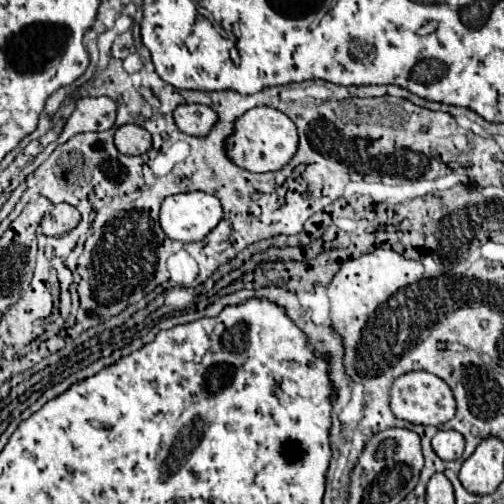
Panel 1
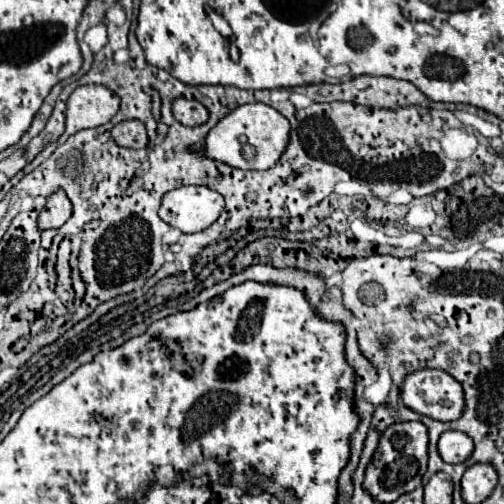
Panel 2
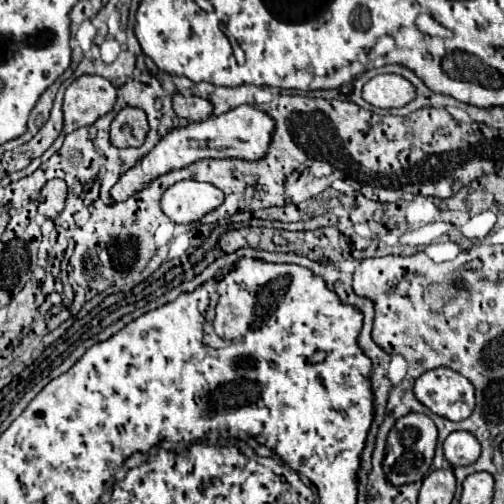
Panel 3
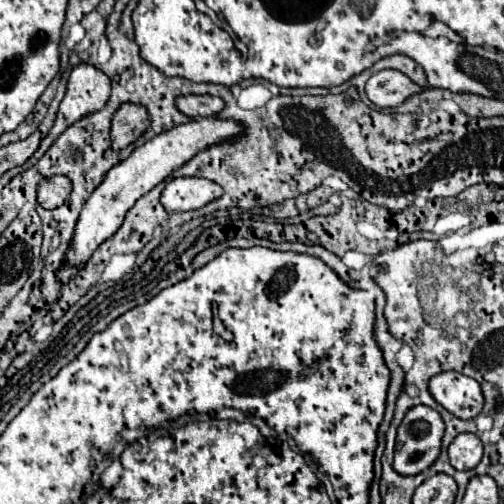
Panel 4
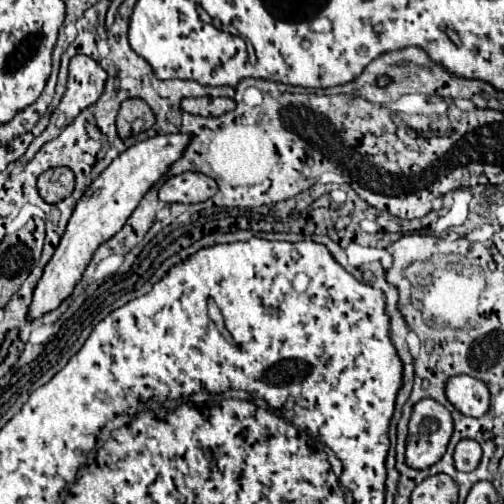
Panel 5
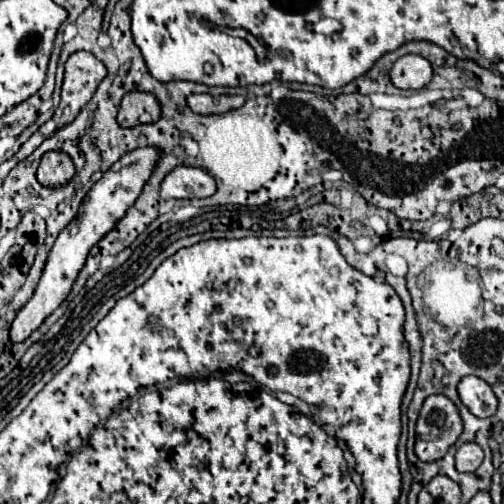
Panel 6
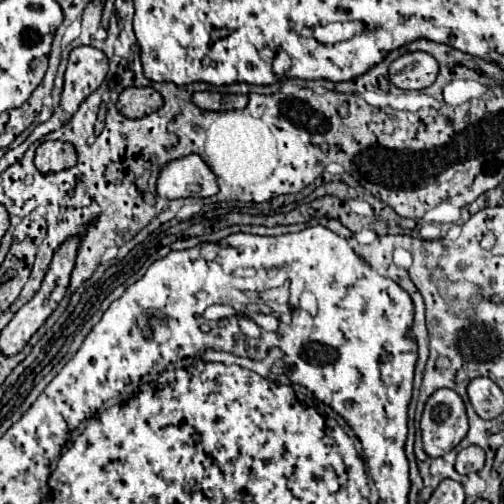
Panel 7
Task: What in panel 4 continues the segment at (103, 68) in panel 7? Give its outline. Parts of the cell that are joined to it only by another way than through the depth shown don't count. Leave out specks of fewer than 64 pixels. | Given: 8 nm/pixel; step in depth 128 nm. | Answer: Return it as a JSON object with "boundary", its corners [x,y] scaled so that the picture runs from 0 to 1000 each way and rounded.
{"boundary":[[[155,127],[135,159],[135,179],[119,202],[111,246],[79,286],[79,313],[95,290],[147,242],[210,210],[218,194],[218,155],[183,127]]]}

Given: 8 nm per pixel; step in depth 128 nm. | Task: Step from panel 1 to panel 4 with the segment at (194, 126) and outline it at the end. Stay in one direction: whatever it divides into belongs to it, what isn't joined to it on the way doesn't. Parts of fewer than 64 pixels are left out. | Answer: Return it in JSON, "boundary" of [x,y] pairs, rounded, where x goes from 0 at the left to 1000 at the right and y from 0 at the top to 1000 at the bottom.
{"boundary":[[[413,187],[409,190],[353,190],[349,214],[373,234],[401,234],[401,230],[429,230],[444,214],[444,202],[440,194],[413,190]]]}

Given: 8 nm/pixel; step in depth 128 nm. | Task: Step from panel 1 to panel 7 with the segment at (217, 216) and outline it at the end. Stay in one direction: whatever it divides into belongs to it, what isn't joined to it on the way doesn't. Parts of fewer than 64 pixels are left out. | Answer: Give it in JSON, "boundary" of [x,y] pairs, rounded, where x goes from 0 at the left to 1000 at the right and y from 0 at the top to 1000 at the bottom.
{"boundary":[[[389,306],[341,317],[329,325],[313,353],[313,385],[329,397],[345,393],[413,393],[433,381],[429,349]]]}

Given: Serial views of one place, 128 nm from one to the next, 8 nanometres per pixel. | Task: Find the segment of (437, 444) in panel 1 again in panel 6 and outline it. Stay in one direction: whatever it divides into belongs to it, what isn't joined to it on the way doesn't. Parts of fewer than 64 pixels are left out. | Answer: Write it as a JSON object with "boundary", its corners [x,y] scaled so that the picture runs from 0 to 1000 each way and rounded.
{"boundary":[[[940,877],[917,881],[905,897],[905,933],[909,937],[944,937],[944,929],[956,921],[956,909],[960,909],[960,897],[948,881]]]}

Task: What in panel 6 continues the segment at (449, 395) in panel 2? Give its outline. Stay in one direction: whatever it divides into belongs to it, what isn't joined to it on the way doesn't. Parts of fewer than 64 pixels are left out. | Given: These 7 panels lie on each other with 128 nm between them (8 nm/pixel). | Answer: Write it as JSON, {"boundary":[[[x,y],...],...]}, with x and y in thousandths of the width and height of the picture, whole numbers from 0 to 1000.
{"boundary":[[[921,746],[909,758],[909,786],[917,802],[948,829],[968,829],[988,810],[988,794],[976,770],[948,746]]]}

